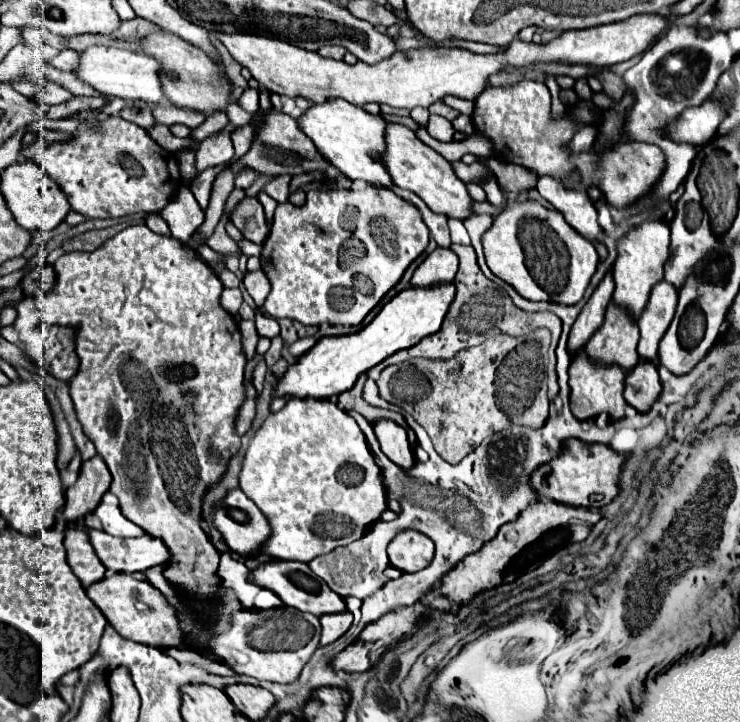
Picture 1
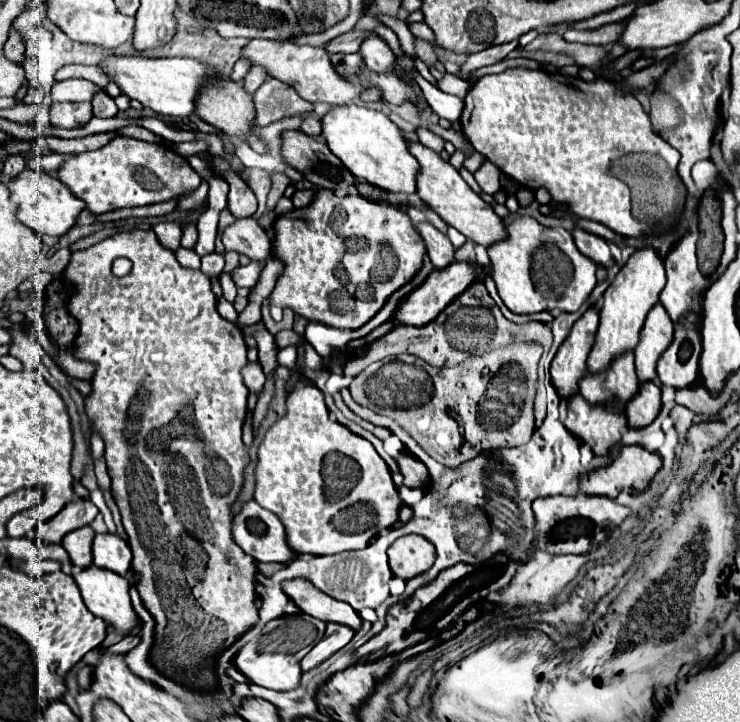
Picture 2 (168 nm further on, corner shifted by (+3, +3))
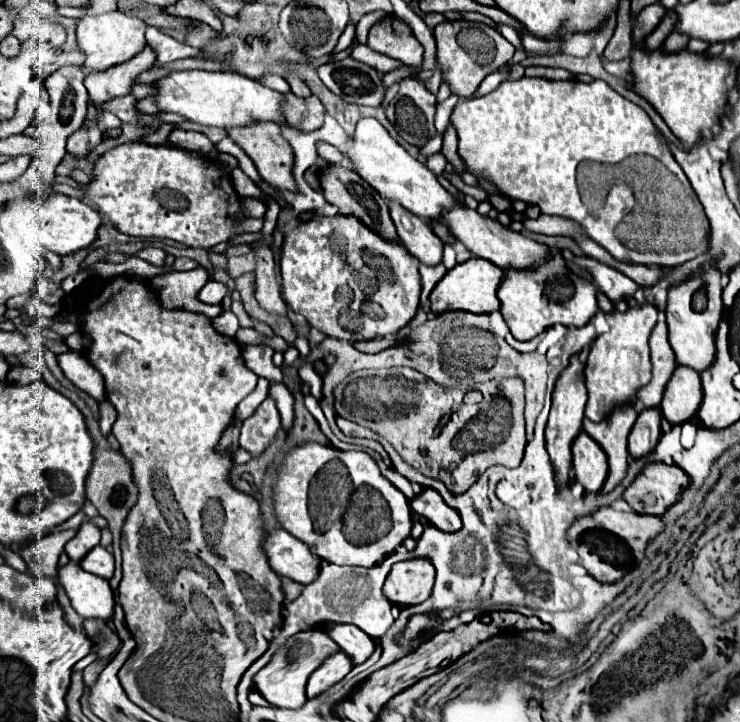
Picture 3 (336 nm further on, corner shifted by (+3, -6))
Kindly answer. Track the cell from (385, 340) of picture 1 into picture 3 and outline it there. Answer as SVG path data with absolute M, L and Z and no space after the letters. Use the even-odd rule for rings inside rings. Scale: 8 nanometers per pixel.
M469 258L463 264L457 264L453 270L445 274L445 278L431 292L431 312L441 314L449 310L465 310L473 314L491 314L499 310L497 288L503 282L505 272L483 258Z

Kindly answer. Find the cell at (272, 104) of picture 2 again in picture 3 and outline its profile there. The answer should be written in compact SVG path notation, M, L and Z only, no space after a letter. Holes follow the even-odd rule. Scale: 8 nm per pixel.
M293 92L285 94L283 112L285 112L285 118L287 118L289 126L297 128L297 130L303 130L303 132L321 128L323 118L327 114L325 106L321 104L321 100L317 96L297 98Z

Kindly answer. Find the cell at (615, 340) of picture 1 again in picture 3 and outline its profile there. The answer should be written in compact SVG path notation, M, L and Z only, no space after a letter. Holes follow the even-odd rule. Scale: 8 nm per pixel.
M627 406L627 408L617 408L609 418L605 418L603 422L595 424L591 420L585 418L583 422L583 430L603 448L603 452L607 454L607 464L609 464L609 474L607 474L607 482L603 484L601 494L611 492L617 484L621 484L621 480L627 474L627 464L629 464L629 452L627 452L627 436L635 424L637 412L635 408Z

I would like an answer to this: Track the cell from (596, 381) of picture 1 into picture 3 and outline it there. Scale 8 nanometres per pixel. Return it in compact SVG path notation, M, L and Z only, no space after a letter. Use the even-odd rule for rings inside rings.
M585 432L573 442L573 470L585 492L599 492L607 480L607 456Z

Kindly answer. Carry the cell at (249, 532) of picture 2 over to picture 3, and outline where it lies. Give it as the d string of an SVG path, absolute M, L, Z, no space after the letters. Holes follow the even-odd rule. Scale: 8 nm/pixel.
M279 528L267 534L265 552L271 568L279 576L287 576L299 584L313 582L321 568L321 558L311 554L309 546L299 542L287 530Z

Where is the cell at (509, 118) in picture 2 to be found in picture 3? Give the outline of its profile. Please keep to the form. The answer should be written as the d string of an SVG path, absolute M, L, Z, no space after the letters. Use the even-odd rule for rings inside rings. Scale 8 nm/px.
M525 76L517 82L503 82L497 90L481 98L459 100L451 112L451 126L457 130L459 156L463 158L467 172L475 178L489 180L497 192L509 200L523 200L525 204L539 206L541 214L563 216L577 222L587 238L603 246L619 262L673 268L709 250L709 242L697 250L681 254L635 252L625 248L615 238L613 230L623 216L631 212L635 198L631 188L621 180L611 186L609 202L597 218L591 216L581 202L575 184L575 168L581 160L617 164L637 152L661 160L685 184L685 188L691 190L681 166L669 154L667 140L663 134L659 140L659 130L645 110L605 86L603 80L585 84L579 80L557 82Z

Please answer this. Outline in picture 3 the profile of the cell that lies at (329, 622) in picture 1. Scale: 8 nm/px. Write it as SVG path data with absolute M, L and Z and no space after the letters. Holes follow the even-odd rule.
M339 652L339 654L333 654L325 660L323 666L319 666L311 678L309 678L309 684L307 684L307 696L309 698L317 698L319 694L327 692L331 686L335 686L337 682L341 682L349 670L353 668L353 664L347 660L347 654Z

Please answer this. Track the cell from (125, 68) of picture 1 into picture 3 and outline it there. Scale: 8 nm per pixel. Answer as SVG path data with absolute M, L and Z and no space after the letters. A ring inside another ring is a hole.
M205 70L171 72L167 78L155 82L153 90L153 98L163 108L163 112L177 112L187 120L199 122L203 126L235 128L251 126L255 122L275 122L279 126L287 126L287 120L283 118L281 110L281 102L285 96L243 74Z

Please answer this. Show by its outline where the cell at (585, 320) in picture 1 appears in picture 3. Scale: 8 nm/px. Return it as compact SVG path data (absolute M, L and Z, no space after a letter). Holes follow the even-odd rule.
M573 356L571 364L567 366L567 370L557 380L557 386L555 386L555 392L553 392L553 404L551 404L549 422L545 426L545 446L547 446L547 452L549 452L551 464L555 466L555 480L559 482L559 488L567 486L567 482L569 482L571 444L583 430L583 412L585 412L587 392L585 392L583 380L579 380L581 372L583 372L583 364L581 364L579 356Z

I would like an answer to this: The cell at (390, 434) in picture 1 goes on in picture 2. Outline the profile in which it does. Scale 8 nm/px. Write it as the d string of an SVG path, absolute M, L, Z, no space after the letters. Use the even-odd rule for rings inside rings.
M403 451L399 457L395 457L399 471L403 475L403 485L407 487L423 487L429 479L427 467L421 461L415 461L415 457L411 457L407 451Z

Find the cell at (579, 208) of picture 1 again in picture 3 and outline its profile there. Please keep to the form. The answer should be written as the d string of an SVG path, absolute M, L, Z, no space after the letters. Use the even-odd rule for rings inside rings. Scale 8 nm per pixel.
M575 258L575 264L579 266L585 266L591 276L593 276L593 282L599 286L599 290L613 302L621 302L621 300L633 300L637 290L641 288L639 284L635 284L631 278L627 278L625 274L621 274L619 270L613 270L611 266L607 264L601 264L593 258Z

